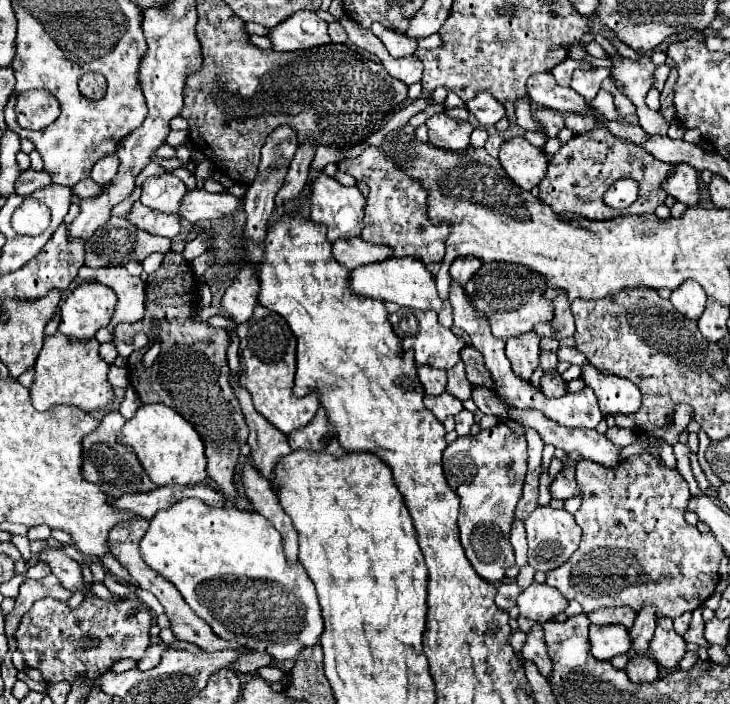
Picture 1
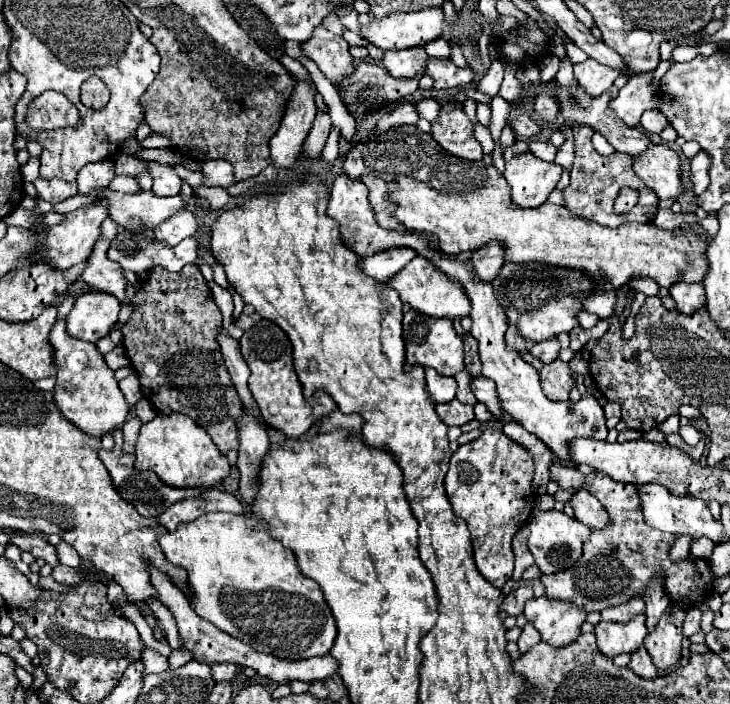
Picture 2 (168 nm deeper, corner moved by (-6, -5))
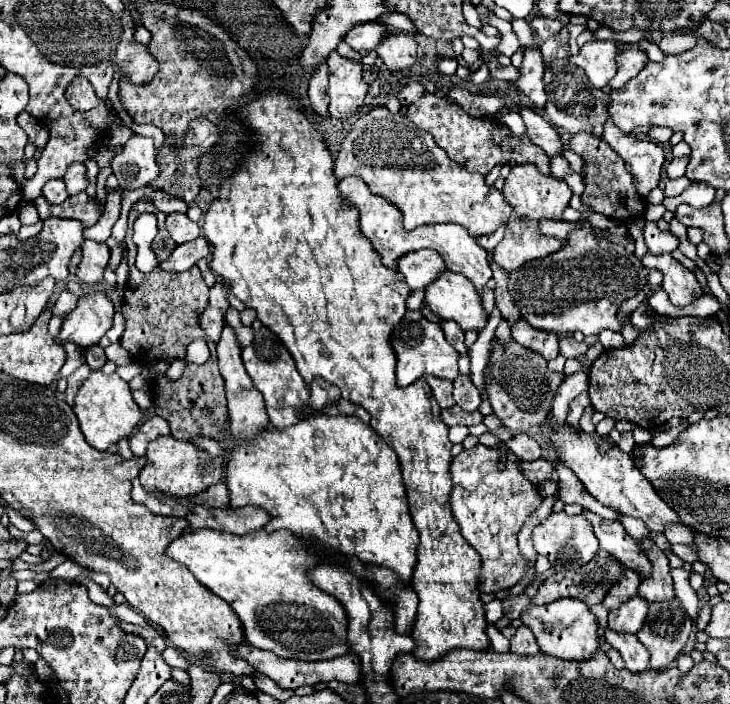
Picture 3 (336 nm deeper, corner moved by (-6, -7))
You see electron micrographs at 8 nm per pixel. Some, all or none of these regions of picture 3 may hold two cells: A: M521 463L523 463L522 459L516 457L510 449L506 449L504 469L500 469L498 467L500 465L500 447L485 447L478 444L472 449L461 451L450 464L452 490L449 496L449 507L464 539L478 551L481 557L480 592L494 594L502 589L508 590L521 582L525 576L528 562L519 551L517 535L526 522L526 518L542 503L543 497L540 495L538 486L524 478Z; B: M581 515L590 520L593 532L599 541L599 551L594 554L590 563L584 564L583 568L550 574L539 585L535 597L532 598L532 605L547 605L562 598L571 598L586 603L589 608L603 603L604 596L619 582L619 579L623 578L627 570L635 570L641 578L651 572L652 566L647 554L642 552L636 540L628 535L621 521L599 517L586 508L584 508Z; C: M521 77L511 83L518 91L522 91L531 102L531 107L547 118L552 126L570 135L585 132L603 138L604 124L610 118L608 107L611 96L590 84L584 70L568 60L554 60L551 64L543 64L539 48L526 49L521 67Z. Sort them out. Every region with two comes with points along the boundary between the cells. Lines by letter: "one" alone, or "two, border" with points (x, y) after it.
A: one
B: two, border (599, 550), (606, 550), (623, 562), (629, 569)
C: two, border (546, 65), (542, 76), (546, 102), (542, 110)

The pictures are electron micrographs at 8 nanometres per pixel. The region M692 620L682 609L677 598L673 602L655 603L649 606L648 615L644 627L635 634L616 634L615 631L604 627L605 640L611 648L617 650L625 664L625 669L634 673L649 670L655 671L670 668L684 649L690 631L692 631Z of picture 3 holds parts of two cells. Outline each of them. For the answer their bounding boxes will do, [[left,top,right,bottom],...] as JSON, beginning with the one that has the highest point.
[[635,598,692,671],[604,627,650,673]]

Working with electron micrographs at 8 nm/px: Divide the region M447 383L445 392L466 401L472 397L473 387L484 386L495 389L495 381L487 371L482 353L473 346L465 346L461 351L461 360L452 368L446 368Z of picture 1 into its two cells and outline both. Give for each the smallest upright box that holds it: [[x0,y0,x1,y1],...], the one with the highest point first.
[[461,346,495,389],[445,360,473,401]]

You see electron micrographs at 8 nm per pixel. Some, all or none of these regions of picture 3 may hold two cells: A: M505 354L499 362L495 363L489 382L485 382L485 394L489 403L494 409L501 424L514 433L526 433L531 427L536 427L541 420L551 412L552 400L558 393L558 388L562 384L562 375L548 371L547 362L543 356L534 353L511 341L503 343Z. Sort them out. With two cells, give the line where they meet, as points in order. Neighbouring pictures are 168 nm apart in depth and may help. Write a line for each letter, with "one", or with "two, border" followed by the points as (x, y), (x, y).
A: one

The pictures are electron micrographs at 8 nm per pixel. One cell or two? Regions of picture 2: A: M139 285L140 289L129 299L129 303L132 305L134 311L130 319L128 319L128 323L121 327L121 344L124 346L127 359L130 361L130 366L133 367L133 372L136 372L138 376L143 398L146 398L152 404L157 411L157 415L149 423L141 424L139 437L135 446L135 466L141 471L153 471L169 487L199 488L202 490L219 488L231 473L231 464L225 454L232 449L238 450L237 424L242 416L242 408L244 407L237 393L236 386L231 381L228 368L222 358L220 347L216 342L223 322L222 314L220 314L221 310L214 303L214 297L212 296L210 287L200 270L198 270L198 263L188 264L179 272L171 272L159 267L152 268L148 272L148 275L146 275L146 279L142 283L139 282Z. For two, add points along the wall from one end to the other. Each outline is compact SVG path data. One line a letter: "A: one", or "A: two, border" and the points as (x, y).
A: two, border (157, 414), (167, 414), (173, 411), (189, 416), (224, 454)

